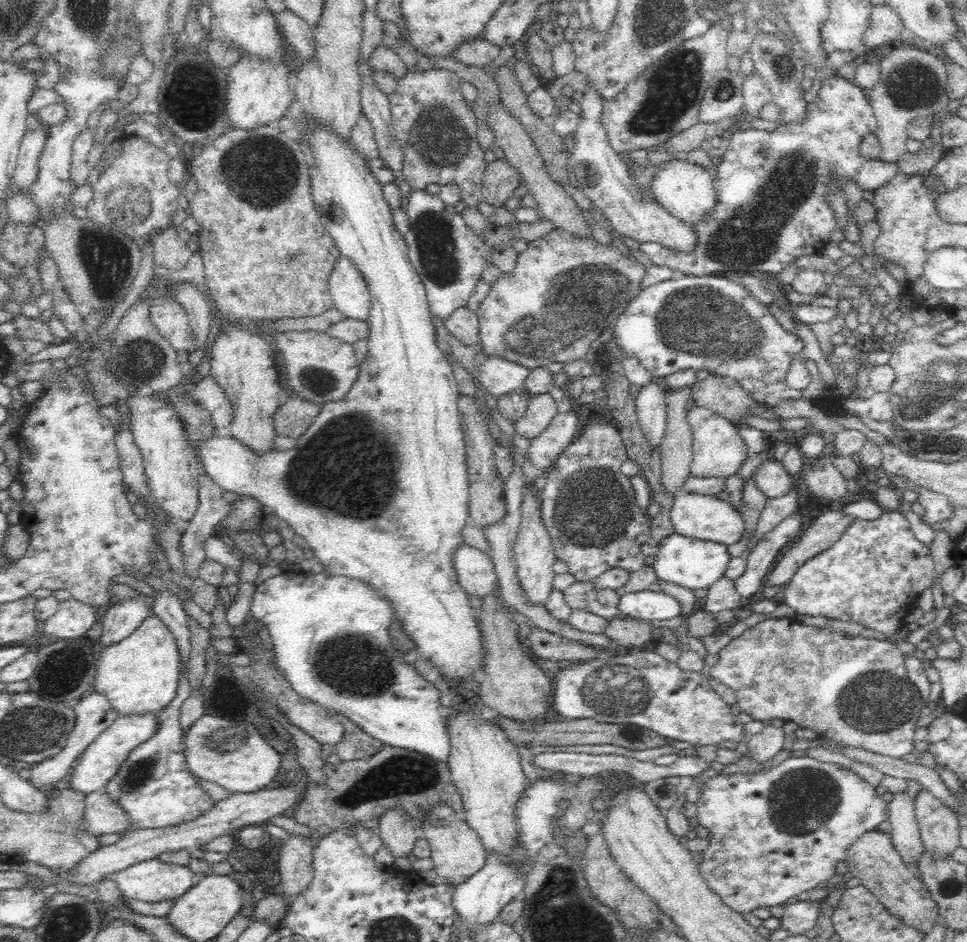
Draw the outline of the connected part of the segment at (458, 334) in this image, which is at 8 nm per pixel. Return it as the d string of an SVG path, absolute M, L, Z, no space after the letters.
M462 307L455 310L448 320L445 320L446 331L452 339L464 346L476 347L479 344L479 316Z

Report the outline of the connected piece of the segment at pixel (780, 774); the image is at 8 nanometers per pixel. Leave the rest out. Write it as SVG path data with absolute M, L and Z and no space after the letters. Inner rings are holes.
M806 757L788 758L780 766L772 768L764 774L760 772L760 774L738 774L738 776L714 776L705 782L702 793L699 794L699 799L695 804L697 816L694 823L701 824L710 830L708 848L702 853L704 862L699 864L700 874L715 894L718 894L722 903L739 913L751 912L759 907L785 906L791 901L795 901L795 898L802 892L808 892L820 884L824 885L834 875L836 864L840 860L844 860L847 846L850 846L860 834L876 829L880 822L889 818L887 799L876 794L876 789L869 782L866 782L865 778L858 776L848 767L818 762L816 759Z

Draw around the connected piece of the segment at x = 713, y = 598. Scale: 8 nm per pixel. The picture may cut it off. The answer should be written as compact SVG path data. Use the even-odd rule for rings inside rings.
M722 577L709 587L702 609L714 616L723 610L735 612L737 609L743 609L746 606L746 602L738 595L738 591L734 587L734 581Z

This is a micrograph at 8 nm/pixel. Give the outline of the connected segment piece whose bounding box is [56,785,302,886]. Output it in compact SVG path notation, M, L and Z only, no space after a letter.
M291 786L287 788L264 789L253 793L229 793L228 798L215 802L206 810L200 818L194 818L190 822L168 826L166 828L140 828L128 830L124 836L117 842L108 845L102 845L98 850L88 854L77 862L76 866L68 872L56 873L56 877L63 879L66 884L74 886L96 886L100 881L108 878L114 878L116 873L121 873L129 866L144 862L150 859L160 858L163 854L169 852L178 852L179 850L190 851L194 848L205 846L213 838L222 835L236 835L241 828L250 825L267 824L274 816L279 816L297 804L300 798L301 786Z

